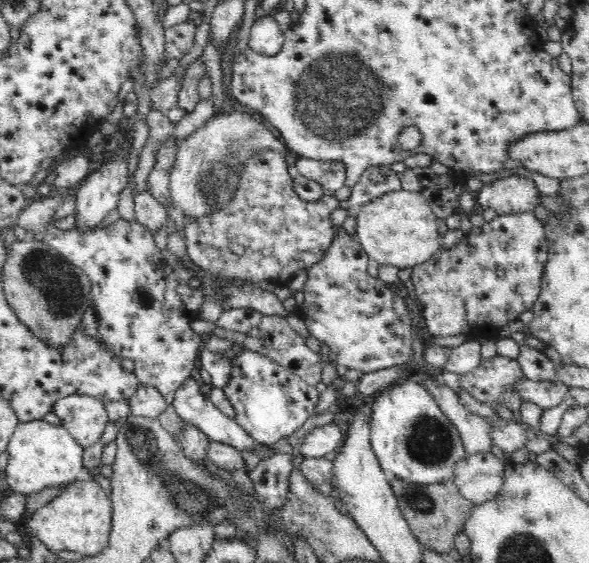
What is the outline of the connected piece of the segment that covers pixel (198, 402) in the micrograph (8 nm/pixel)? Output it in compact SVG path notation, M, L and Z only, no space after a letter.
M189 375L189 377L179 385L179 389L175 392L172 404L180 418L189 423L198 425L209 435L213 442L231 445L231 447L238 449L239 452L249 453L253 457L268 457L274 453L271 446L251 437L251 434L247 433L246 430L242 428L242 425L239 425L236 420L225 415L209 397L205 397L203 391L201 391L201 383L199 383L193 375Z

